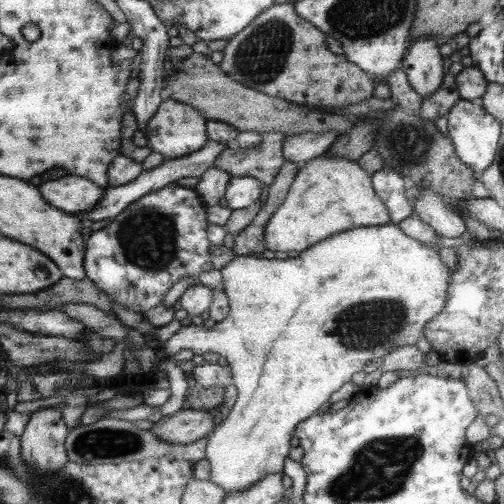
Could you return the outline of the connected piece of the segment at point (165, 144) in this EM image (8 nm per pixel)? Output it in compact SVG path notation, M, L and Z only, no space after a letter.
M166 98L159 104L157 112L147 121L147 144L153 152L161 154L165 159L176 159L200 151L207 145L206 118L189 104Z

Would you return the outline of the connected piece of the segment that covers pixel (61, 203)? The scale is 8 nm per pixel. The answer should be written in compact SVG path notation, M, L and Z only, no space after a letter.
M70 174L42 180L37 188L52 205L72 215L99 206L100 199L107 194L107 188L102 188L95 181Z

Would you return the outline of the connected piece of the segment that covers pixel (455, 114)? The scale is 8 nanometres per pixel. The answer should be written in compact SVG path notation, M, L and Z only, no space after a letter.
M465 99L456 102L446 118L448 119L447 135L451 138L460 161L473 168L478 175L491 167L498 156L499 140L502 135L500 122L497 122L492 114L488 114L480 102Z

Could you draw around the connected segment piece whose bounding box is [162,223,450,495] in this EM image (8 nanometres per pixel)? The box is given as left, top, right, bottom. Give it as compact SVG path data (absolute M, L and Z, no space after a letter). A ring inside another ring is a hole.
M391 223L354 228L352 231L343 231L332 235L332 238L327 237L315 244L314 247L303 250L298 258L282 260L258 258L252 255L235 255L233 260L220 269L220 272L224 284L224 294L227 294L229 298L230 310L227 318L217 322L212 329L206 328L204 325L196 326L191 324L183 326L176 334L164 342L162 349L167 356L174 355L180 350L193 350L195 355L215 352L228 361L233 378L232 383L234 382L238 392L237 398L228 417L216 424L211 434L206 437L208 442L205 446L205 458L210 462L209 480L226 489L227 495L232 492L242 492L242 490L260 483L264 476L283 472L284 462L286 462L286 456L290 452L290 444L292 444L292 436L294 436L292 432L299 426L298 422L302 423L304 419L314 415L322 404L326 404L330 400L330 396L342 384L346 384L352 378L352 374L364 370L364 366L370 360L377 363L378 360L383 359L395 348L415 345L420 336L425 335L427 324L444 309L446 288L448 288L450 280L450 270L444 266L438 252L432 250L431 245L408 236L397 225Z

